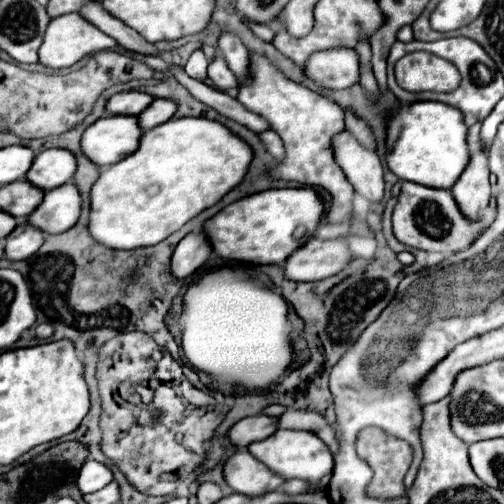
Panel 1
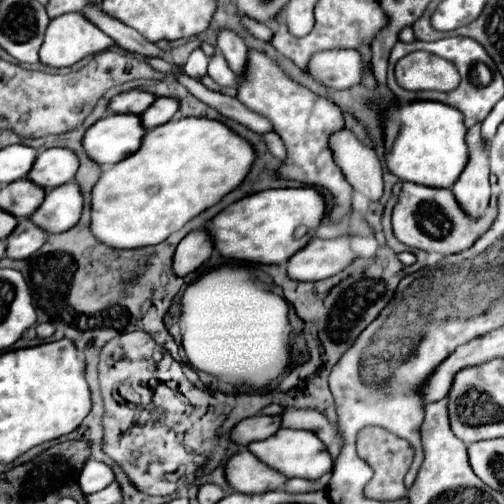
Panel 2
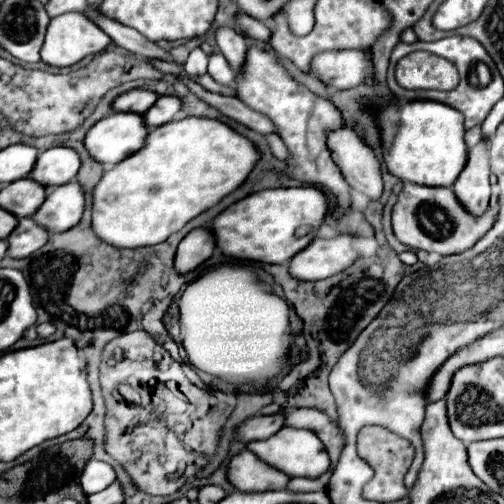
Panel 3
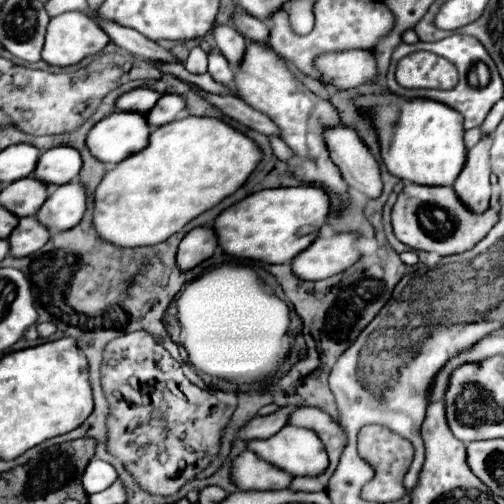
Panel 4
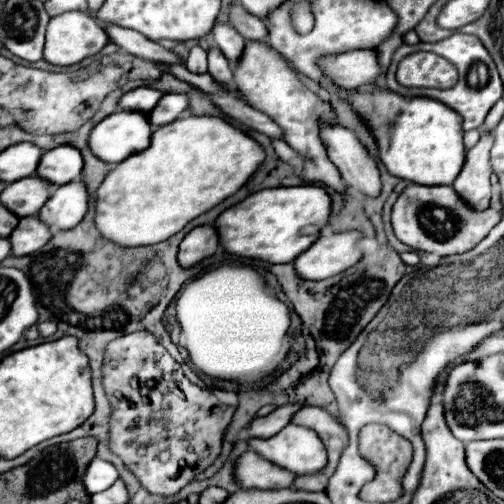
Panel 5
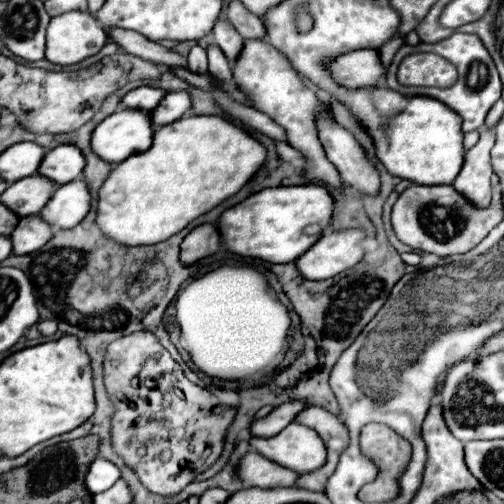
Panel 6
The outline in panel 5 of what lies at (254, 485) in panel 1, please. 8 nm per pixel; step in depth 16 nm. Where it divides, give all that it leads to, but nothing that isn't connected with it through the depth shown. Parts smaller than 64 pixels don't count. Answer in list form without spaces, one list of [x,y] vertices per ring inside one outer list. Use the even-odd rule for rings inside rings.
[[[246,450],[234,462],[232,474],[234,474],[234,480],[240,484],[242,490],[288,488],[296,478],[292,472],[286,472],[284,468],[278,468],[276,464],[270,464],[268,460],[260,458],[252,450]]]

